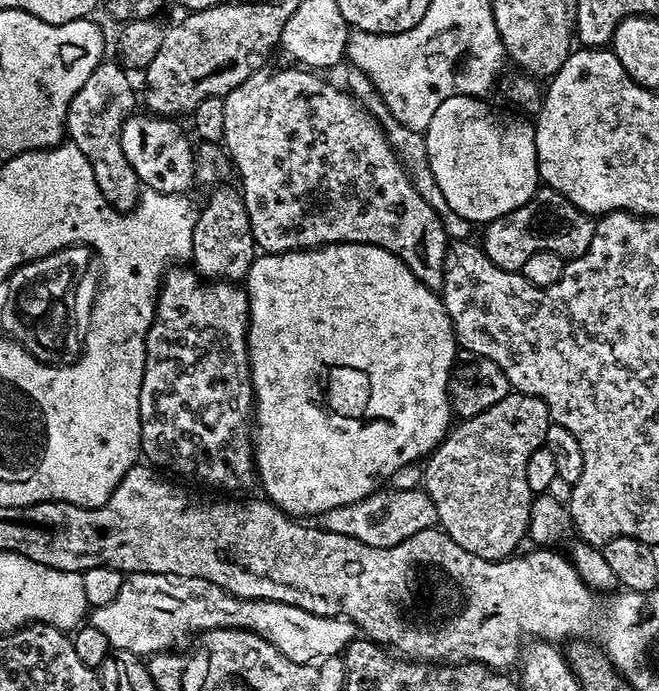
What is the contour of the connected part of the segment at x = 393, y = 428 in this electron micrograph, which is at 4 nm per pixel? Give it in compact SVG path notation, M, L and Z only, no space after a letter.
M326 244L318 248L301 248L298 252L270 252L257 255L248 268L246 277L246 291L248 294L248 364L252 367L252 390L254 393L254 472L258 477L258 484L264 487L263 495L275 504L285 516L289 518L308 518L304 516L323 517L324 513L334 510L338 506L357 504L377 491L381 486L387 485L398 470L407 464L415 464L431 456L439 444L444 441L450 431L454 420L452 402L450 399L450 381L457 363L458 345L456 334L452 330L452 320L444 308L444 301L433 289L425 286L409 268L403 264L400 257L390 254L373 244Z

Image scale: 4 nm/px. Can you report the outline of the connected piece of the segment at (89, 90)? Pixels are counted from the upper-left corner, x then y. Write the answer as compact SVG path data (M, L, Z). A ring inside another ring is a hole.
M100 63L86 78L82 90L74 94L68 107L68 123L66 136L71 144L90 162L94 170L94 182L98 182L98 190L102 190L105 201L121 212L131 212L140 203L142 185L138 174L134 174L134 166L126 160L120 135L124 123L133 115L135 104L138 104L138 92L132 89L128 81L129 73L119 63Z

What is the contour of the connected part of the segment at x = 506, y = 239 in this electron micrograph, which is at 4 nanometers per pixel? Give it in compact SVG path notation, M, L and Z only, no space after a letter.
M540 186L531 200L518 210L493 220L483 232L482 247L490 262L507 272L520 272L526 258L540 250L550 250L565 258L586 254L590 242L596 237L596 220L587 212L578 210L574 202L558 194L558 190Z

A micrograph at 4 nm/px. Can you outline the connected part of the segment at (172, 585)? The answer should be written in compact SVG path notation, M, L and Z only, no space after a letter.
M153 572L131 573L122 582L122 590L118 590L114 602L106 602L106 606L91 609L90 623L98 630L102 630L102 634L106 634L109 645L116 652L132 652L141 658L151 658L157 652L175 649L175 644L182 643L187 636L196 638L200 633L209 632L215 628L241 628L266 638L266 642L270 642L270 646L286 654L286 658L299 664L311 664L322 661L328 656L340 656L348 643L358 636L356 625L342 615L319 616L310 610L302 610L298 606L273 600L243 600L241 596L230 594L222 586L206 578L167 576Z

